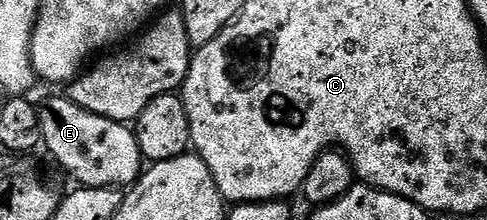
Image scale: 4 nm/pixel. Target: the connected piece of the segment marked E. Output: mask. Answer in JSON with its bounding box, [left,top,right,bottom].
[39,95,143,190]

